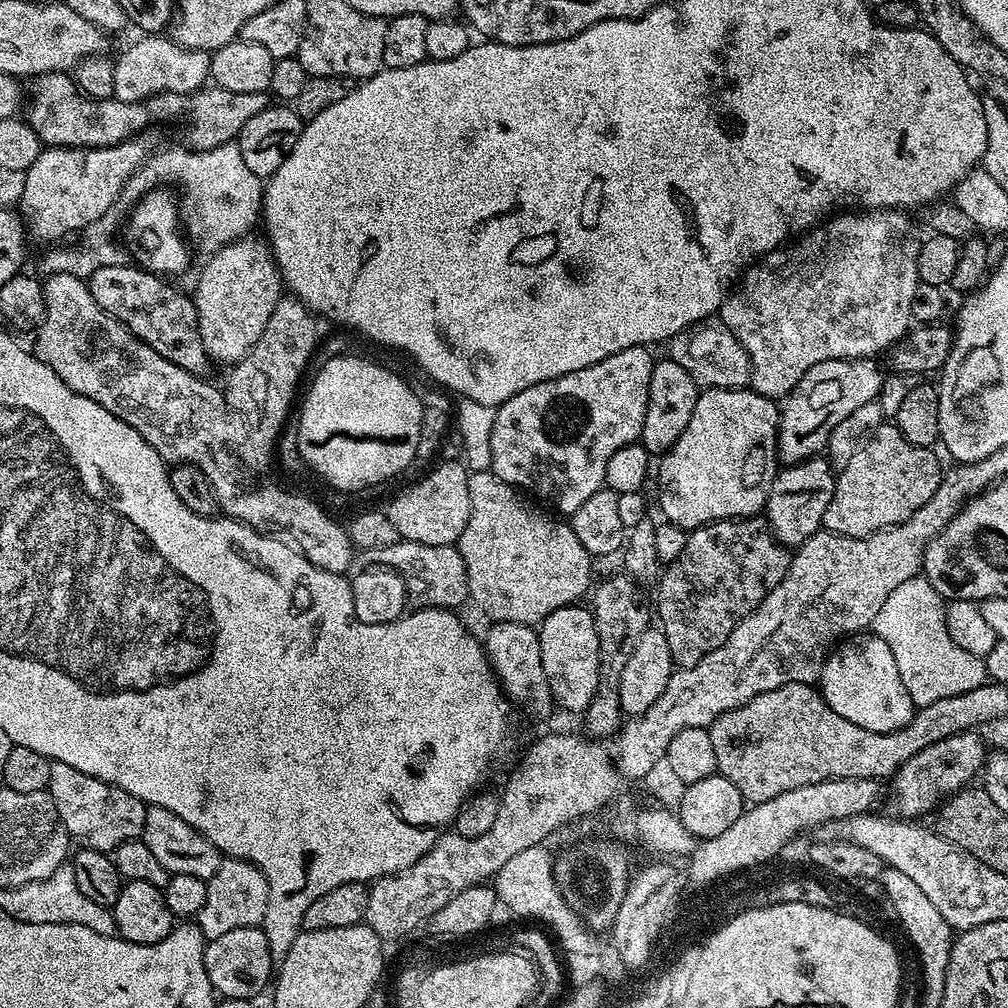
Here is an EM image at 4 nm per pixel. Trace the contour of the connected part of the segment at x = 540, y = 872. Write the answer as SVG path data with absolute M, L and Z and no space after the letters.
M535 844L527 847L519 854L514 854L510 861L502 866L502 870L496 872L494 877L494 887L497 897L514 914L522 918L536 918L546 922L551 928L553 937L557 940L559 949L584 950L584 952L596 952L596 948L605 946L615 920L607 919L605 923L600 923L599 928L591 931L585 927L568 903L556 882L553 874L555 864L553 853L550 854L547 845Z

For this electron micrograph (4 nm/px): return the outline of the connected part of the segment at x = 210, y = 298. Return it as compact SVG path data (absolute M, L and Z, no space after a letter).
M245 238L222 246L207 257L196 280L194 303L198 334L209 361L234 366L262 338L270 314L282 299L280 268L263 239Z

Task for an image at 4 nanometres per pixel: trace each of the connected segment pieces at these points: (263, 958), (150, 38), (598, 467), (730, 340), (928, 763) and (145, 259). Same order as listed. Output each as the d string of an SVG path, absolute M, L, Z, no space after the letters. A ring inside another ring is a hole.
M263 927L239 928L207 941L204 945L206 978L210 978L211 989L223 999L242 998L255 1001L256 995L269 987L274 976L274 961L270 954L270 942L266 942Z
M144 34L114 60L114 97L143 104L159 92L199 92L209 83L212 57L197 48L187 48L164 34Z
M644 346L627 348L602 362L594 362L594 366L538 382L514 394L514 398L496 409L494 430L490 434L490 471L513 488L531 494L537 501L549 500L557 513L571 514L578 510L578 506L582 506L590 494L605 487L606 462L610 462L614 450L622 450L622 446L639 441L642 422L646 418L650 374L654 363L654 356L648 352L651 351Z
M708 317L692 325L669 340L667 355L683 369L690 372L697 388L743 388L751 383L752 364L745 348L733 332L719 320ZM669 347L669 348L668 348Z
M979 731L959 732L953 736L942 738L942 742L934 742L934 746L926 746L910 758L910 762L902 765L894 777L894 783L900 787L900 812L904 818L924 818L927 812L935 813L941 803L950 796L955 796L961 788L967 788L977 779L984 767L986 747ZM908 776L916 776L916 780L908 780Z
M165 187L152 189L136 201L132 212L122 224L123 247L133 256L139 267L148 272L155 272L157 276L173 278L179 272L184 272L188 268L188 252L190 244L182 231L182 221L177 199L172 196ZM128 247L128 248L127 248ZM136 259L136 260L135 260Z

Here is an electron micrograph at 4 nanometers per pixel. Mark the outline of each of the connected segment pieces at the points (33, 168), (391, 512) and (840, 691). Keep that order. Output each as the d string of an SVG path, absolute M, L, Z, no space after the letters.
M144 138L123 140L105 148L49 148L34 158L26 174L26 190L18 211L29 237L36 240L59 241L67 232L79 233L96 219L113 211L123 197L128 179L150 156Z
M463 463L440 464L428 472L417 484L400 492L386 506L390 522L405 540L422 542L430 546L455 545L460 539L466 522L470 522L469 469Z
M853 634L829 652L820 671L818 691L834 714L842 714L842 718L865 730L893 732L912 720L914 705L902 686L894 654L890 654L890 646L886 646L881 636L875 634Z

